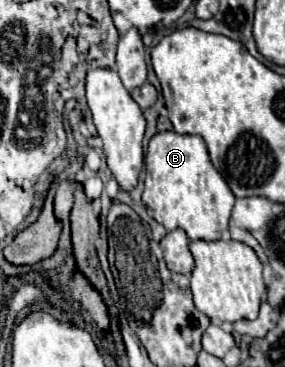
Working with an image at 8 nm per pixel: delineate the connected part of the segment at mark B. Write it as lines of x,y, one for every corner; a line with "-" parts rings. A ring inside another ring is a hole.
159,132
149,140
147,154
145,154
145,190
143,190
143,204
147,212
163,224
167,230
183,228
191,240
219,240
221,234
227,230
229,216
235,204
235,196
227,182
219,176
209,160
209,152
205,140
201,136
183,136
177,132

